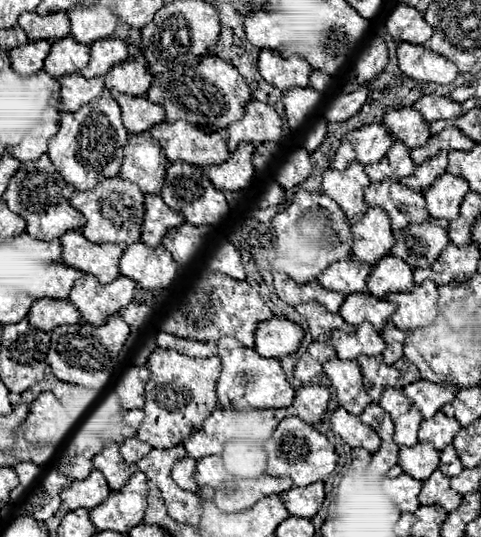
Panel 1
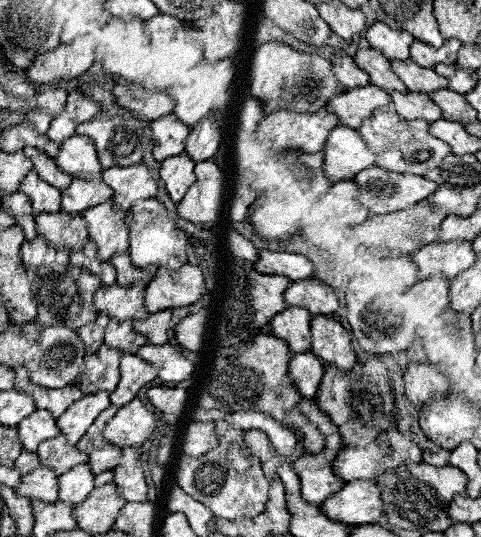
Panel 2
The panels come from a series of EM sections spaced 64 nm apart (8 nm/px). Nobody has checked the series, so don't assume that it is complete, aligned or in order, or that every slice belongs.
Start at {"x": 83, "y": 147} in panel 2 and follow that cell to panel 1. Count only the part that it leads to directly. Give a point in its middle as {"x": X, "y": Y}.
{"x": 397, "y": 165}

